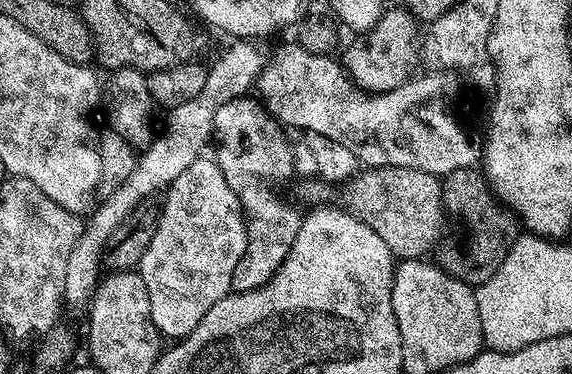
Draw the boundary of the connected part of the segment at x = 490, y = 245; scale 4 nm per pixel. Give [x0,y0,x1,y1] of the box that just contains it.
[439,167,522,285]

